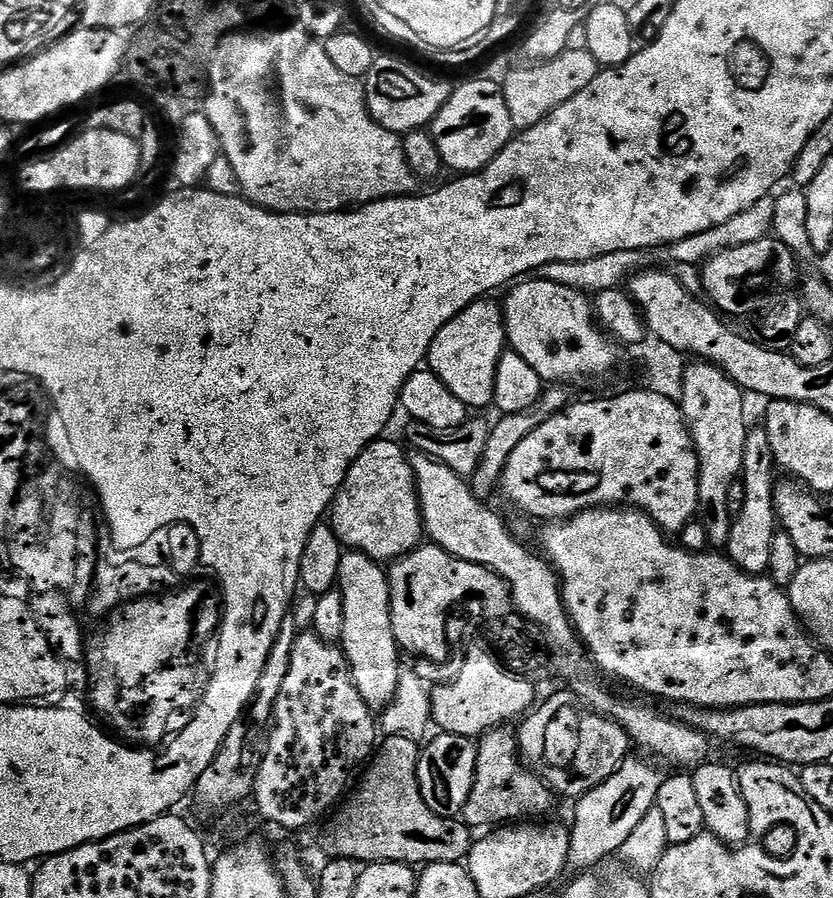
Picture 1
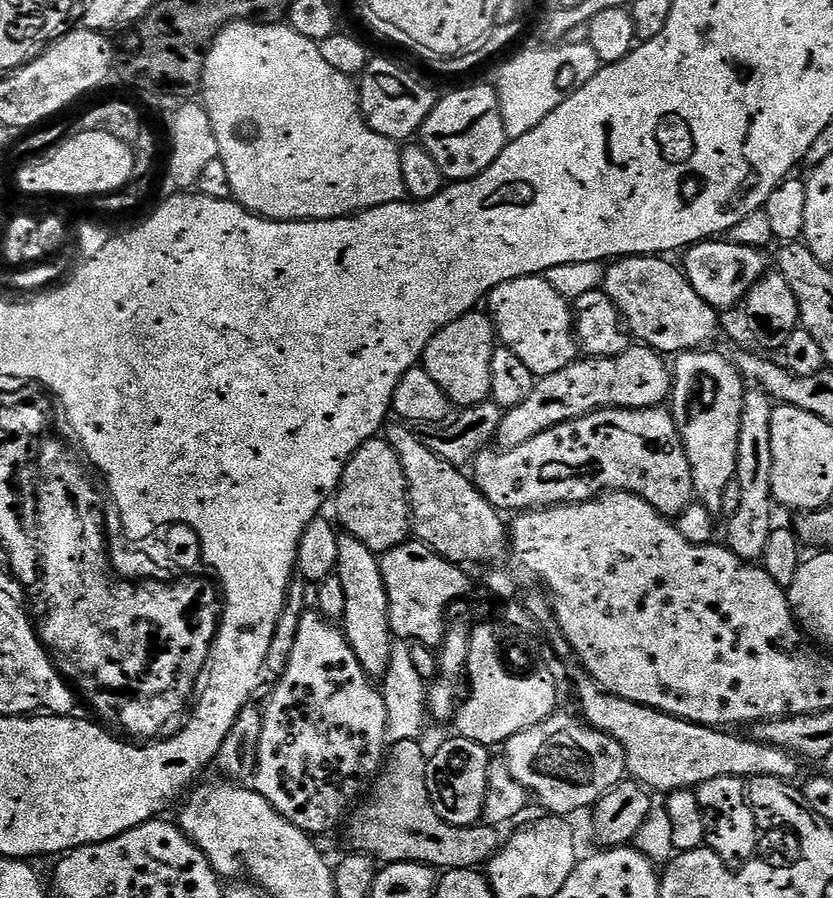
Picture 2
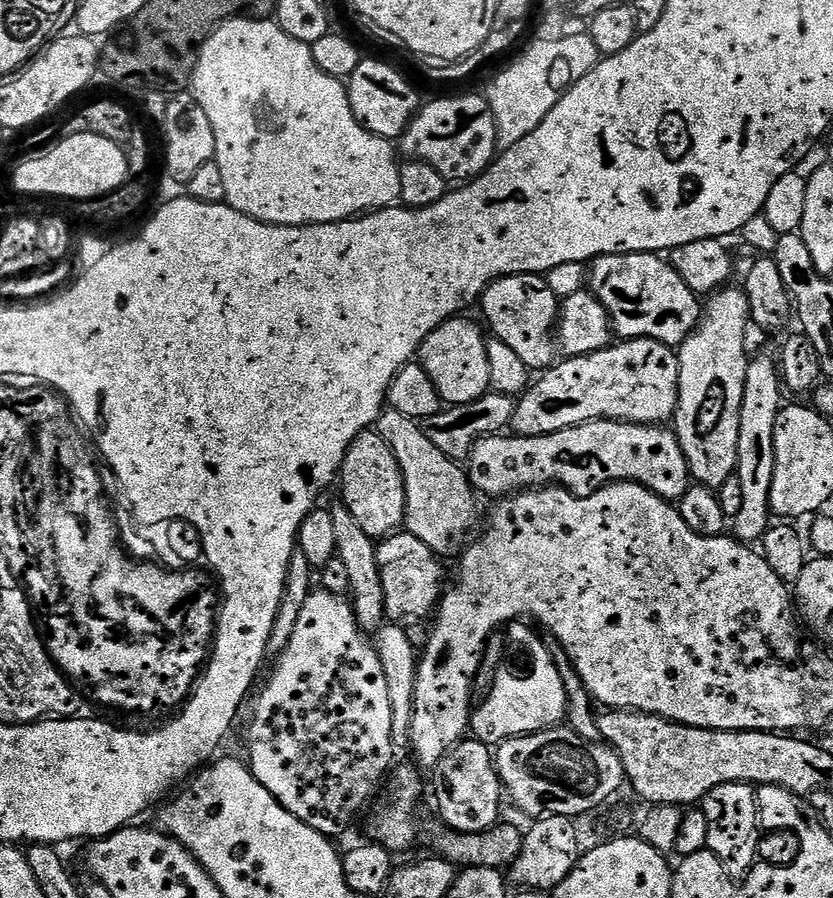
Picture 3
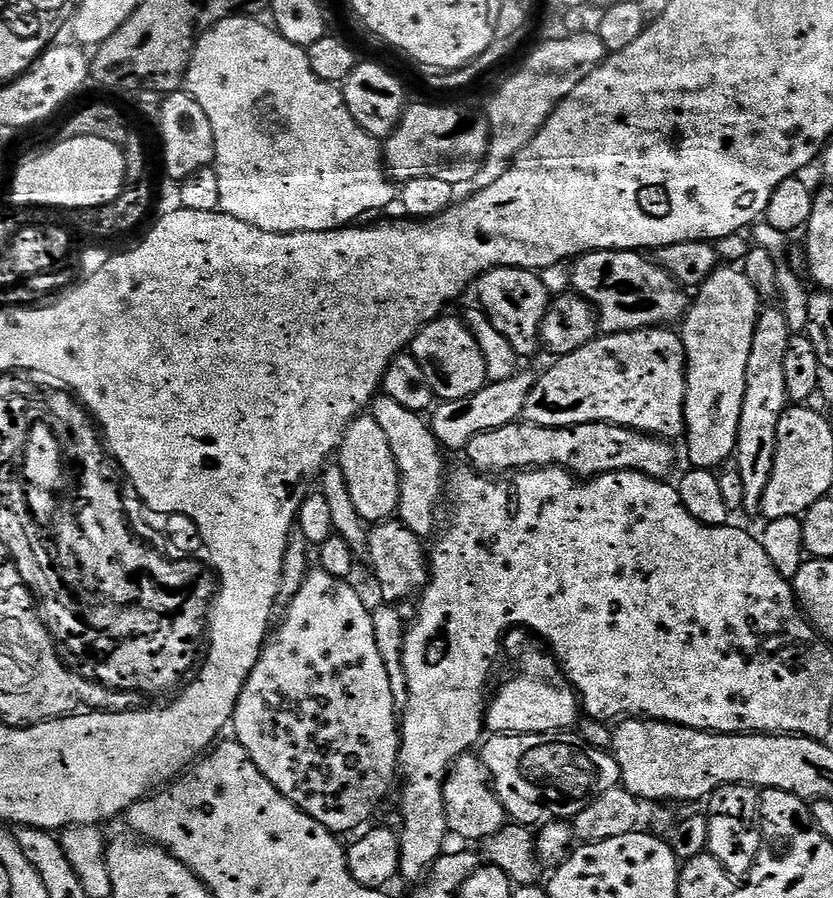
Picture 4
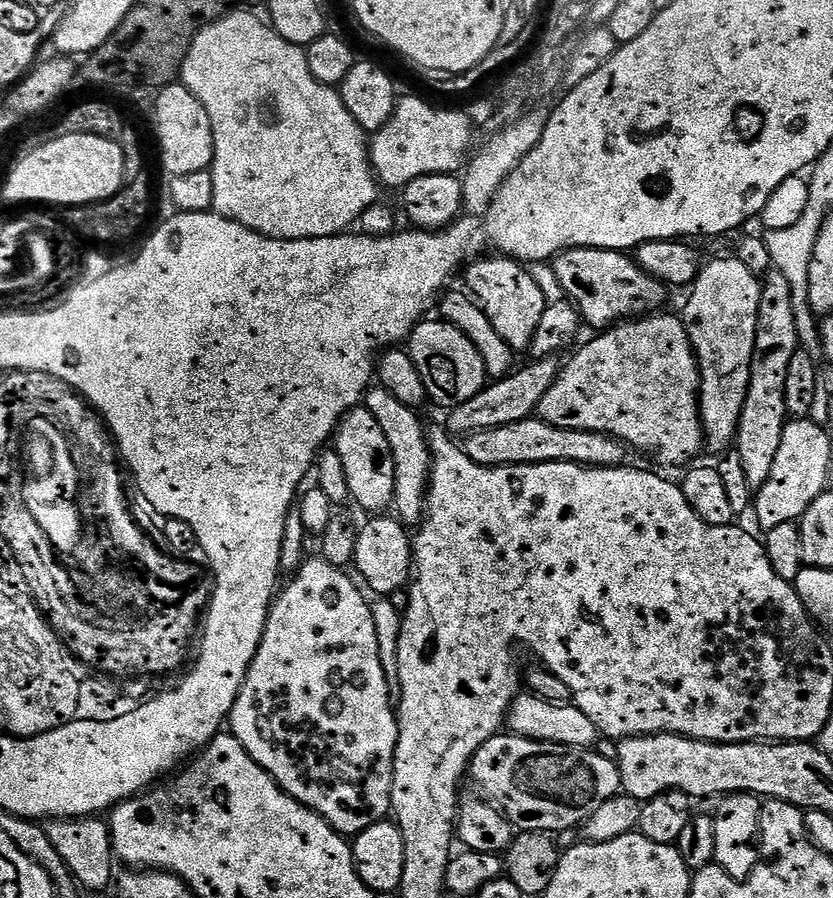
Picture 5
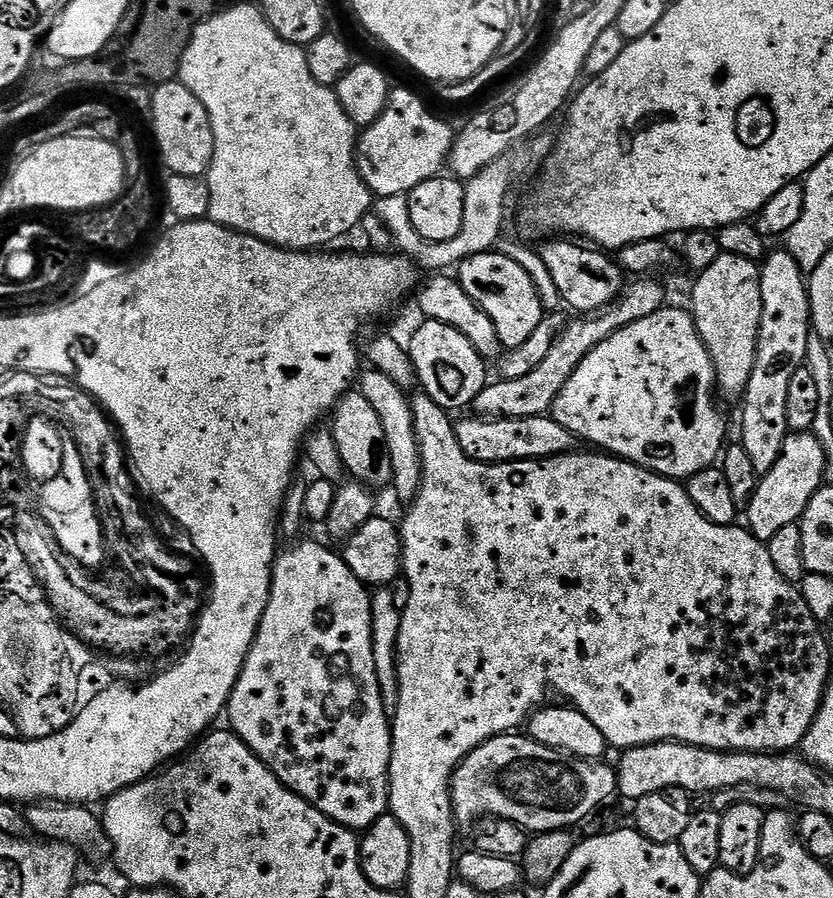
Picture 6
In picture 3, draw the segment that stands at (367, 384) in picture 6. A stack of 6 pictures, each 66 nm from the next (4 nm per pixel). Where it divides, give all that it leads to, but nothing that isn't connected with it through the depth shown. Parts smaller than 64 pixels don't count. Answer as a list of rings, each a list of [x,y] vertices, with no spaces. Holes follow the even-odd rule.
[[[388,408],[381,412],[374,428],[388,443],[390,450],[394,450],[394,458],[398,458],[400,463],[406,490],[403,527],[414,538],[426,542],[426,546],[430,546],[430,550],[441,558],[447,558],[451,552],[459,553],[469,539],[468,531],[475,526],[476,519],[480,516],[479,510],[476,509],[478,496],[472,487],[472,481],[468,478],[467,471],[457,461],[442,454],[442,450],[438,450],[438,446],[434,446],[434,442],[430,442],[430,438],[424,433],[421,421],[406,418],[406,414],[398,414],[398,410]]]

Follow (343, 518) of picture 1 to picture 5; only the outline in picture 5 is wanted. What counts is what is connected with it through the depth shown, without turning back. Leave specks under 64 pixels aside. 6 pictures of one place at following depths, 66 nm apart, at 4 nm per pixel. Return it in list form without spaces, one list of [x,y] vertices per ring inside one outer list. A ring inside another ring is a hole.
[[[366,407],[353,408],[344,415],[334,437],[334,449],[346,470],[351,503],[357,504],[368,514],[384,514],[392,508],[394,498],[394,454],[390,454],[390,442],[378,426],[378,418]]]

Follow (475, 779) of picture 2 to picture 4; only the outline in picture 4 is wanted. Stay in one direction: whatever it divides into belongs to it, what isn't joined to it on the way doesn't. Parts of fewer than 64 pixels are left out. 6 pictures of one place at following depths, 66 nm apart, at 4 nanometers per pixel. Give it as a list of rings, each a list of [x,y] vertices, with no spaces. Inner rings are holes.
[[[476,754],[457,757],[456,763],[448,771],[444,783],[444,805],[448,815],[448,830],[453,837],[461,836],[464,840],[487,842],[498,835],[506,823],[502,802],[496,796],[483,759]]]

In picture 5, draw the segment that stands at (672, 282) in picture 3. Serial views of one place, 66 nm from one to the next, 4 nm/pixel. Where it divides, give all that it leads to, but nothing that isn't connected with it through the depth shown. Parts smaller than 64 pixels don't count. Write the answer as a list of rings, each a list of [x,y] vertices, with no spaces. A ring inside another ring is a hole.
[[[571,248],[555,257],[552,267],[562,283],[565,297],[580,312],[581,321],[587,327],[589,324],[590,327],[596,328],[592,330],[607,330],[621,322],[656,314],[663,309],[660,307],[664,304],[665,285],[642,271],[636,265],[635,259],[624,252],[611,252],[605,248]]]

